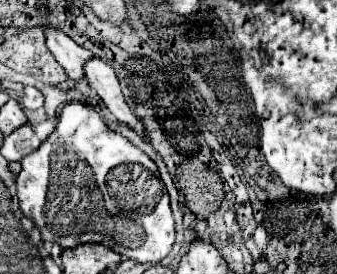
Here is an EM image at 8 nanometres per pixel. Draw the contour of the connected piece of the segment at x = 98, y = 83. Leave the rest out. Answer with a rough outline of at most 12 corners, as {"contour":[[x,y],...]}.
{"contour":[[94,55],[84,79],[120,123],[148,141],[142,121],[126,105],[116,73]]}

